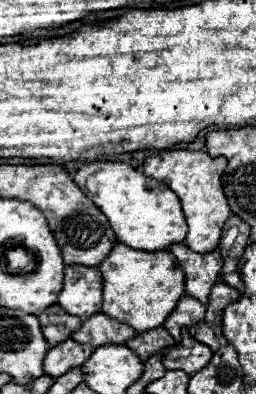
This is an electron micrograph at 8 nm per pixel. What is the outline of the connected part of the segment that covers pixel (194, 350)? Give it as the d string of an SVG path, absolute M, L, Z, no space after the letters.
M185 336L181 344L183 344L185 348L189 348L189 356L187 356L187 358L181 358L181 360L167 360L167 358L165 358L163 364L165 364L167 370L183 370L183 372L187 372L189 376L193 376L195 372L199 372L201 368L205 368L205 366L209 364L209 360L211 360L211 356L213 356L213 352L211 352L209 346L205 346L205 344L197 342L197 340L193 340L191 336Z

